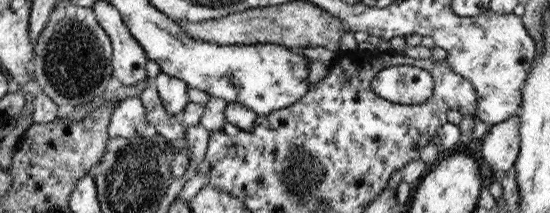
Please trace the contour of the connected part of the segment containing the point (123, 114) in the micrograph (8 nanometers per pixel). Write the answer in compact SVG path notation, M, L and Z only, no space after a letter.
M137 96L119 99L115 108L109 114L106 134L108 137L123 137L129 139L133 135L142 134L147 127L145 110Z

